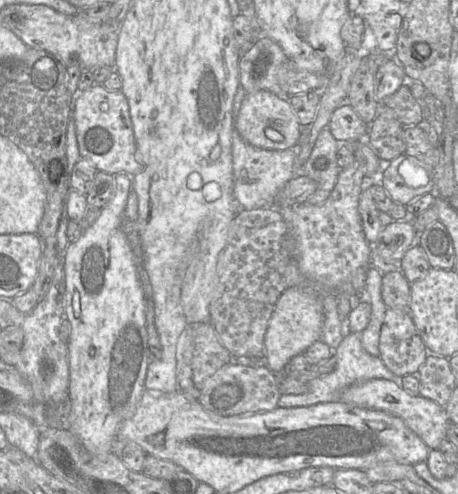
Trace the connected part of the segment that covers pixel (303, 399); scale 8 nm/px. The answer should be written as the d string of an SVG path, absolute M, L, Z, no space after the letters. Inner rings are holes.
M350 332L344 336L341 343L333 350L336 357L336 367L334 371L327 375L306 383L308 390L304 394L282 394L277 406L280 408L305 407L320 403L339 401L341 393L348 387L375 378L401 382L402 377L394 375L382 362L380 357L373 356L366 352L360 340L360 334Z

